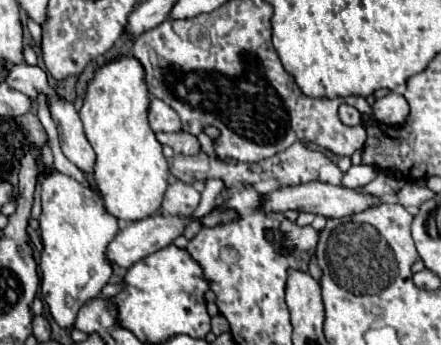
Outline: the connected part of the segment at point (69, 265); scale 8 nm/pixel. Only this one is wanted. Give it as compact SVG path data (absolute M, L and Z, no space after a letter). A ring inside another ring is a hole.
M52 171L42 181L42 213L40 213L40 233L44 241L44 251L40 259L42 271L42 295L50 309L50 315L60 327L70 329L76 321L76 313L82 305L96 299L102 287L112 275L112 265L106 261L106 245L118 233L118 221L106 215L102 199L92 187L82 185L70 175ZM64 295L74 297L74 305L66 307Z

